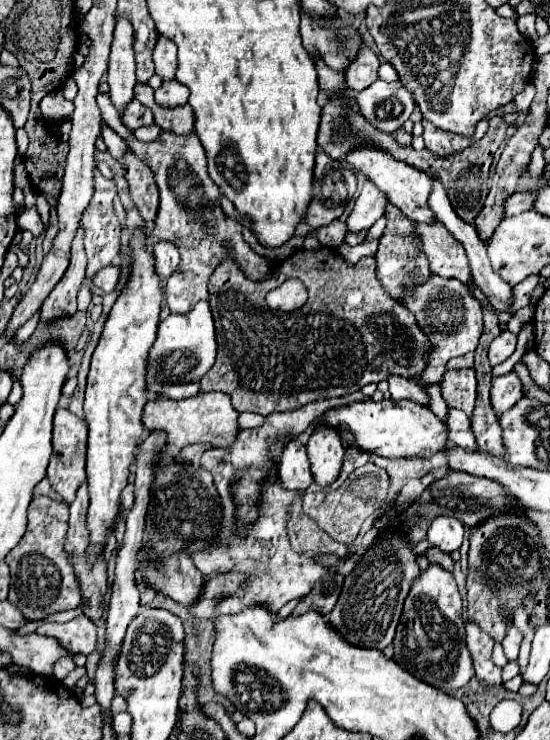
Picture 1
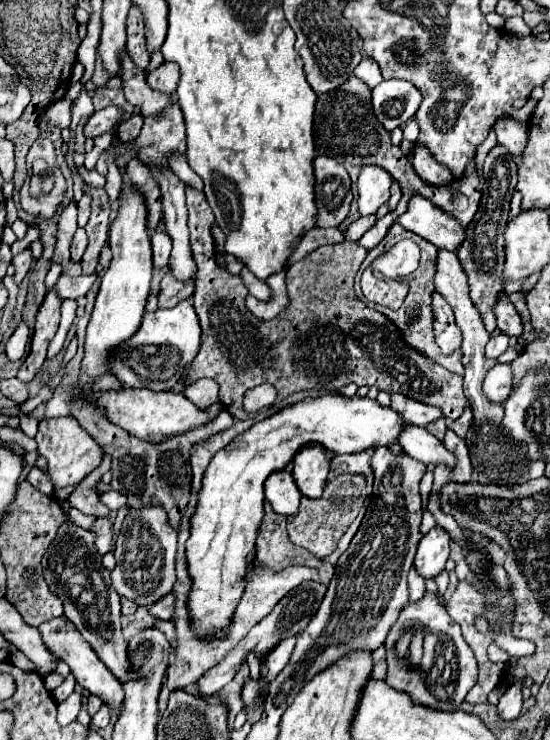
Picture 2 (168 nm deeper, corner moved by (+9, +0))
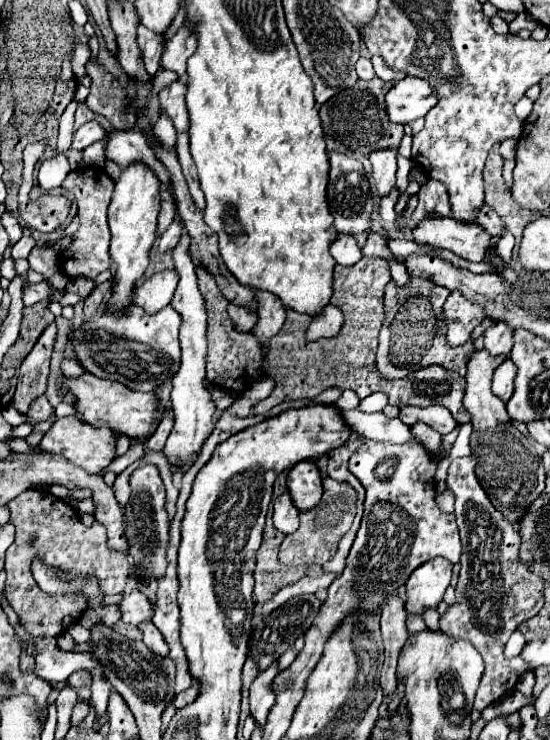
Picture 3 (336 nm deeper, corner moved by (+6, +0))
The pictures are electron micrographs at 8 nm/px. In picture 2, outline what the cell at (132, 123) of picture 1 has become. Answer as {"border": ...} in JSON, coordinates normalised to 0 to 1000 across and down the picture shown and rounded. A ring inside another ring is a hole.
{"border":[[[198,143],[198,146],[187,146],[180,151],[173,151],[169,157],[162,157],[155,173],[151,173],[151,181],[155,186],[173,186],[173,184],[184,184],[187,178],[202,176],[213,162],[220,159],[220,146],[209,146],[209,143]]]}

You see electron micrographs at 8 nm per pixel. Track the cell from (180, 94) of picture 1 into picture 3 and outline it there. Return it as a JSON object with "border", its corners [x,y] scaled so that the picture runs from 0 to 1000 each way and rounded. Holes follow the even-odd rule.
{"border":[[[331,35],[316,46],[316,51],[298,59],[291,89],[320,97],[324,105],[331,105],[338,100],[338,78],[345,78],[345,73],[353,73],[353,68],[356,68],[353,46],[345,46],[345,41],[338,35]]]}

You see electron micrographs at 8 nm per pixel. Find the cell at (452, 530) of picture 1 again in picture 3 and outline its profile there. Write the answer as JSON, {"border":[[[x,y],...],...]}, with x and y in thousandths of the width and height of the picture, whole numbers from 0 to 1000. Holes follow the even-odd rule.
{"border":[[[785,754],[760,765],[738,786],[738,824],[764,830],[767,822],[793,822],[822,784],[822,762],[811,754]]]}

